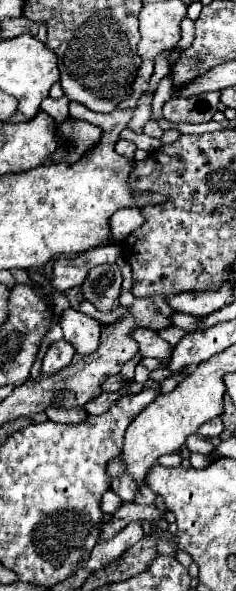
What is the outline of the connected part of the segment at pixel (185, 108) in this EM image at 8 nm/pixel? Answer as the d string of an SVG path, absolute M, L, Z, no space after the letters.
M202 93L194 97L172 97L162 107L162 117L170 123L204 123L212 121L218 111L220 93Z

